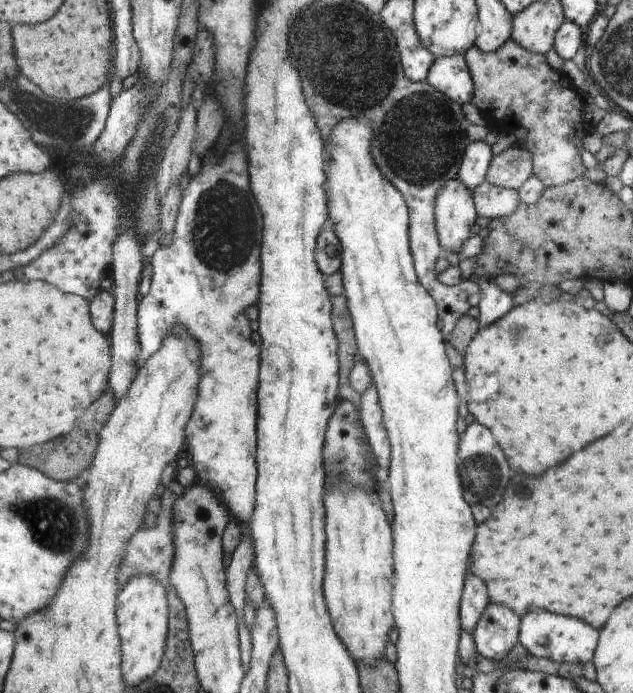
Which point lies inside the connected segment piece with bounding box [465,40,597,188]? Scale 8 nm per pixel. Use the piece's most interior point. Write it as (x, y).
(517, 93)

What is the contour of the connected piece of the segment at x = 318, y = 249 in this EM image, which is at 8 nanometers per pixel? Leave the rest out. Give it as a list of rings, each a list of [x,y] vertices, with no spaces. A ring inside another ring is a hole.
[[[328,219],[319,234],[315,247],[315,262],[319,271],[327,277],[341,270],[342,246],[336,237],[332,222]]]

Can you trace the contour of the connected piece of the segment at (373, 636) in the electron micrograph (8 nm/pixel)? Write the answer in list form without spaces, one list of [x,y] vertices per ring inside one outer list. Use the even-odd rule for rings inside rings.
[[[328,482],[328,582],[323,582],[323,594],[328,594],[328,605],[332,606],[332,617],[336,618],[336,629],[340,630],[340,637],[344,638],[344,645],[348,646],[347,650],[352,650],[352,657],[357,661],[357,666],[360,663],[365,665],[378,665],[382,661],[382,652],[384,652],[384,646],[386,646],[386,640],[388,640],[388,632],[394,624],[395,616],[392,616],[393,604],[390,604],[390,596],[394,589],[392,589],[392,578],[395,576],[395,568],[392,568],[392,536],[390,534],[390,522],[386,518],[386,514],[382,512],[382,508],[378,504],[374,504],[375,500],[372,493],[368,493],[367,489],[352,489],[347,488],[345,485],[334,484],[330,486]]]

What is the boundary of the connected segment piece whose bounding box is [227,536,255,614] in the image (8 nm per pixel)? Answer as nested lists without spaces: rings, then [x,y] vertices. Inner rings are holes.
[[[244,536],[241,544],[233,552],[232,563],[227,571],[227,588],[231,592],[231,601],[236,610],[241,610],[241,614],[247,599],[246,580],[250,570],[254,568],[254,561],[254,540],[250,540],[249,536]]]

